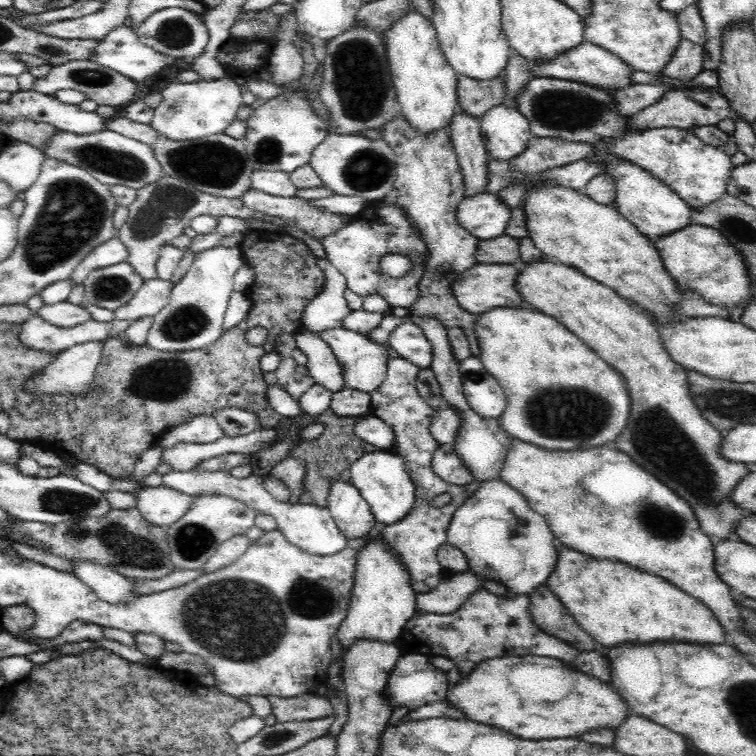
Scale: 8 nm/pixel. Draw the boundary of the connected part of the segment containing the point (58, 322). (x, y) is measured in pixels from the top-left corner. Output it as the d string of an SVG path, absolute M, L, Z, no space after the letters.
M68 301L58 302L58 304L43 304L36 313L42 320L60 328L74 328L91 319L90 313L81 305L76 306Z

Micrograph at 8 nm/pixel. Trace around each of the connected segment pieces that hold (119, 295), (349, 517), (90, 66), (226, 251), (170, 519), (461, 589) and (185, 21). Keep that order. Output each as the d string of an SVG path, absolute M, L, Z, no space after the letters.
M128 262L94 270L84 280L86 302L115 311L126 304L144 284L143 277Z
M350 481L330 485L327 507L346 540L364 539L376 528L368 501Z
M71 60L64 64L50 67L44 78L36 79L31 88L34 92L45 95L54 95L56 91L72 89L82 92L86 99L96 101L100 106L120 106L134 101L139 93L136 89L136 82L128 77L104 66L100 66L91 60Z
M213 246L197 252L186 275L174 281L170 302L153 317L146 345L157 351L176 352L204 348L224 332L224 314L233 293L233 279L244 264L239 246Z
M167 486L144 487L135 490L136 508L150 524L163 529L176 522L187 511L194 497Z
M472 570L443 579L434 590L417 593L417 610L432 614L452 614L480 587Z
M180 7L164 8L151 14L134 30L143 45L153 48L164 56L184 58L197 57L208 44L209 32L202 15Z

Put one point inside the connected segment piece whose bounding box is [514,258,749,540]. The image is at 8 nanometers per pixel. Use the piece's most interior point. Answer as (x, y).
(666, 434)

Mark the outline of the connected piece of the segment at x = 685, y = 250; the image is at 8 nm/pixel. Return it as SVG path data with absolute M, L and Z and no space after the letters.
M690 224L653 241L660 259L679 286L693 290L708 304L734 310L750 296L750 276L742 255L714 228Z

